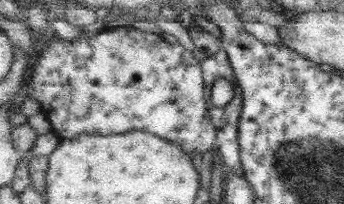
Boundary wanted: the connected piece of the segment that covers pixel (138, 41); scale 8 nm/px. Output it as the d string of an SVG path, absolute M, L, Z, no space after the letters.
M133 26L104 28L92 38L77 38L68 42L57 37L42 37L40 56L31 66L26 82L29 97L43 105L46 116L59 138L72 139L80 134L116 135L129 131L156 134L177 145L187 153L203 154L217 140L217 129L210 115L207 86L202 62L183 46L169 44L161 34L143 32Z

